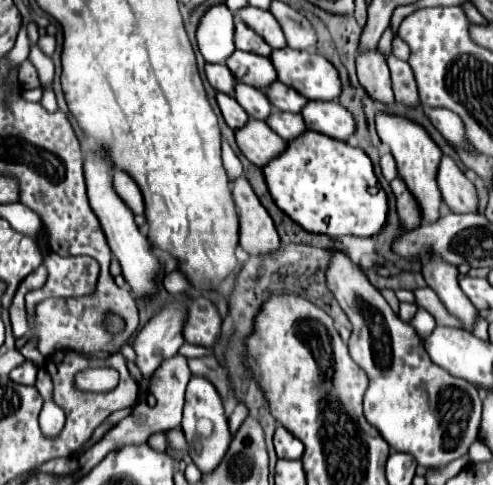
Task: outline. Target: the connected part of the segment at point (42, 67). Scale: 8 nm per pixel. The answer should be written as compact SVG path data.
M33 46L29 52L29 60L31 64L37 68L39 74L39 82L41 82L41 90L45 90L51 82L53 82L53 62L49 56L45 56L39 46Z

